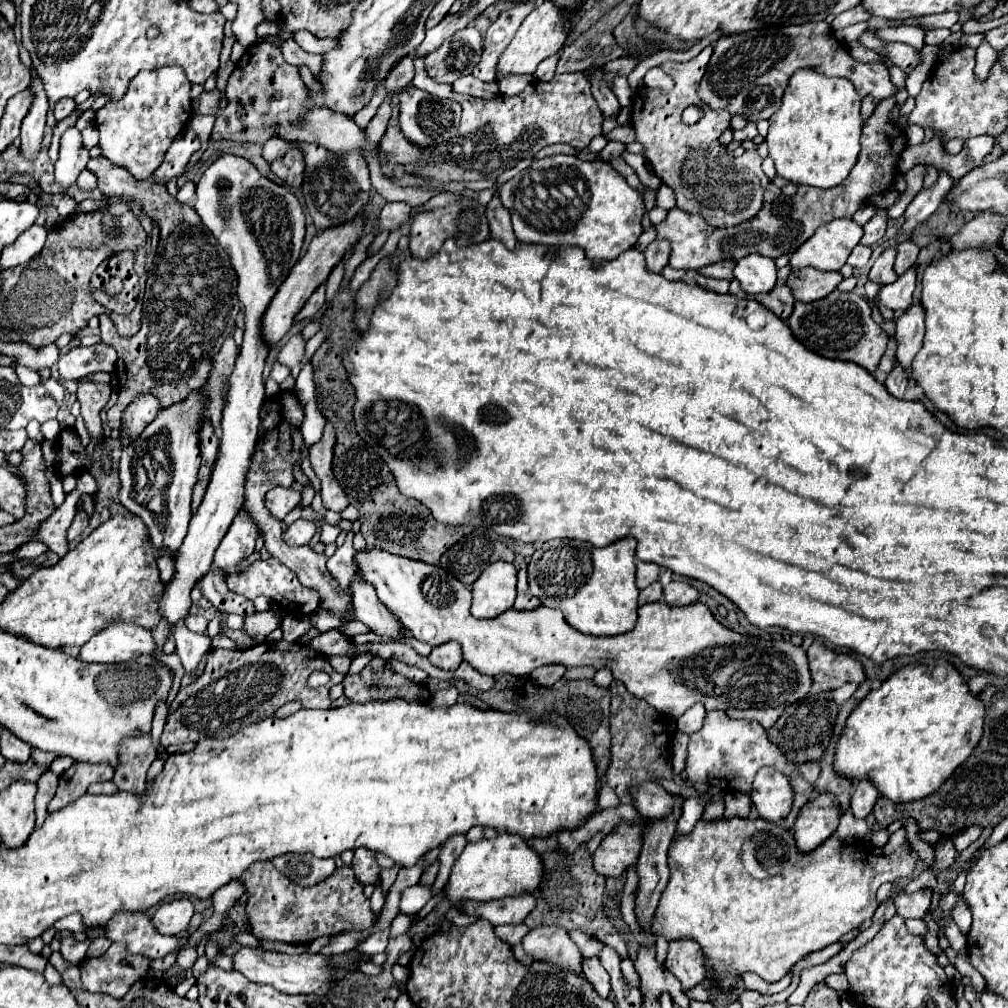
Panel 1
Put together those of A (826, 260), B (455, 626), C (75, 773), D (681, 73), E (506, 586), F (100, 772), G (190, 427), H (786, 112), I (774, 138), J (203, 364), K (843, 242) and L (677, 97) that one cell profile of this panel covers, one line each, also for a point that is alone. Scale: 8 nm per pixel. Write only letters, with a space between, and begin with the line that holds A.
A K
B
C F
D L
E
G
H I
J

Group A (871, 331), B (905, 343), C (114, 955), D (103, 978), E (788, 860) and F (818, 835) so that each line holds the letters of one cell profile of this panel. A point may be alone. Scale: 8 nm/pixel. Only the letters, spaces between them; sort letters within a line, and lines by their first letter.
A
B
C D
E
F

